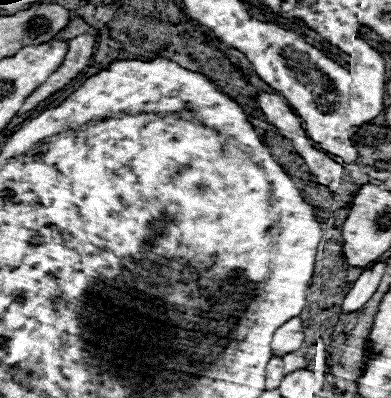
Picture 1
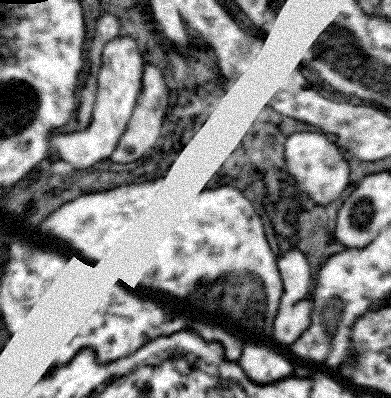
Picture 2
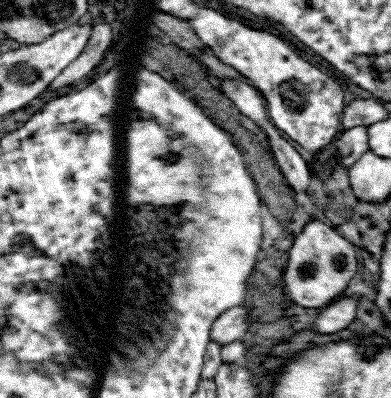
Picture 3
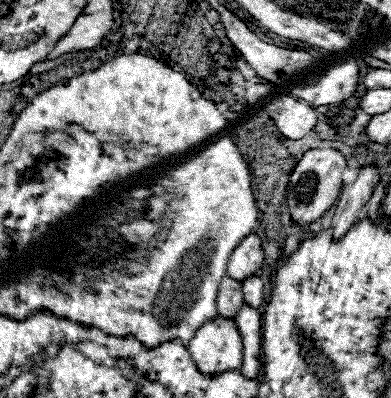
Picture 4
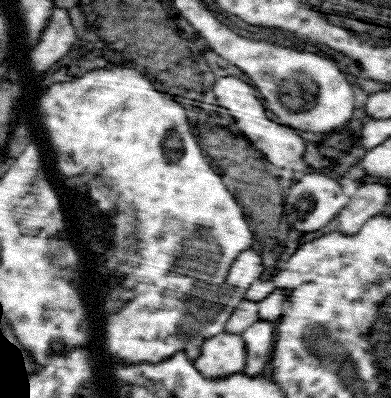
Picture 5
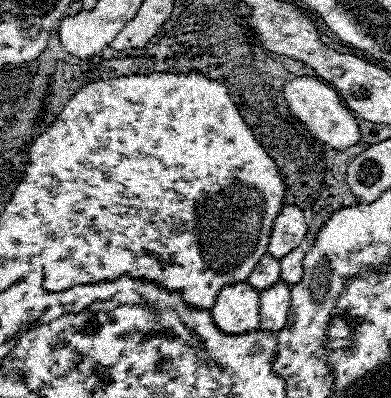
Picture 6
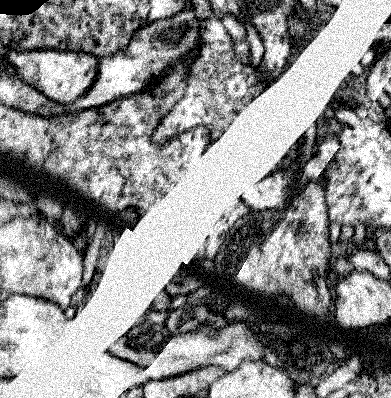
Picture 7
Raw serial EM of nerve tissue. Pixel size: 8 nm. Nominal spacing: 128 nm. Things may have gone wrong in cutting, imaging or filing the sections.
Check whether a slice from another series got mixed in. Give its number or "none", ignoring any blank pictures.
7

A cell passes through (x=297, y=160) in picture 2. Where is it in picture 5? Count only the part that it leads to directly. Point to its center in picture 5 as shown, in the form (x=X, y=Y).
(x=282, y=147)

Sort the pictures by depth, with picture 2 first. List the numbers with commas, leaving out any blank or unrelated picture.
2, 6, 5, 4, 3, 1

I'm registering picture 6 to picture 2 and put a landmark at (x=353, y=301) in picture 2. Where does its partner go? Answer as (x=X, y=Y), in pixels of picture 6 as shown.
(x=347, y=250)

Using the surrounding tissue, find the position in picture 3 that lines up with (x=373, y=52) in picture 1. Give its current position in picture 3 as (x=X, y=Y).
(x=336, y=79)

